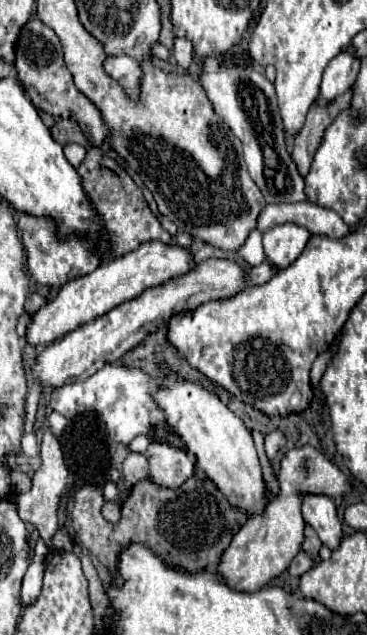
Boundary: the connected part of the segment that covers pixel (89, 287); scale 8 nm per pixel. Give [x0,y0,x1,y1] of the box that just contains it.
[26,241,192,345]

